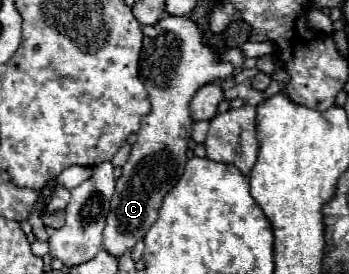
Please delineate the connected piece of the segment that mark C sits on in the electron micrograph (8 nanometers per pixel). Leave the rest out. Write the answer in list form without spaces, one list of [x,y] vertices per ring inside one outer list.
[[[166,16],[152,26],[144,26],[144,48],[140,54],[140,80],[148,90],[152,110],[142,118],[136,148],[122,166],[122,176],[116,180],[108,224],[104,228],[104,248],[112,256],[122,256],[148,228],[158,220],[158,210],[164,194],[178,184],[188,162],[188,142],[192,134],[190,98],[204,84],[226,78],[234,70],[232,64],[220,62],[218,54],[202,38],[200,28],[186,16]]]

